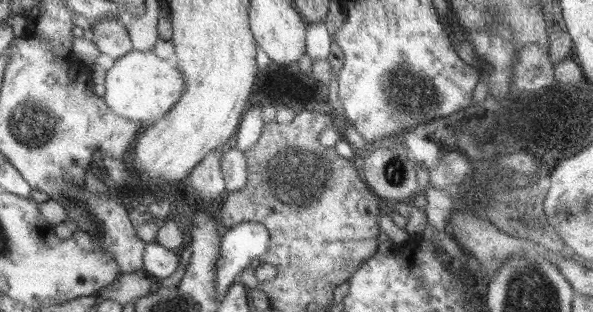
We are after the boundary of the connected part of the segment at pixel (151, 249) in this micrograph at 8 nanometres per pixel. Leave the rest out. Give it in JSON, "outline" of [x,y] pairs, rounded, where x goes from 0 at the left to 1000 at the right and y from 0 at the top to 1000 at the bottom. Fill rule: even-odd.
{"outline":[[[263,772],[245,782],[241,856],[251,885],[287,888],[302,859],[302,833],[304,808],[280,798]]]}

